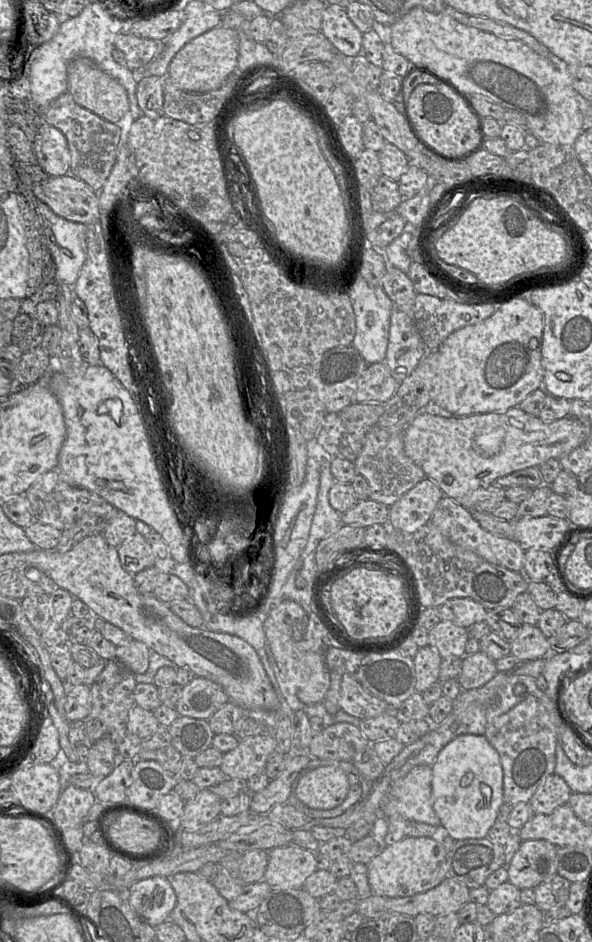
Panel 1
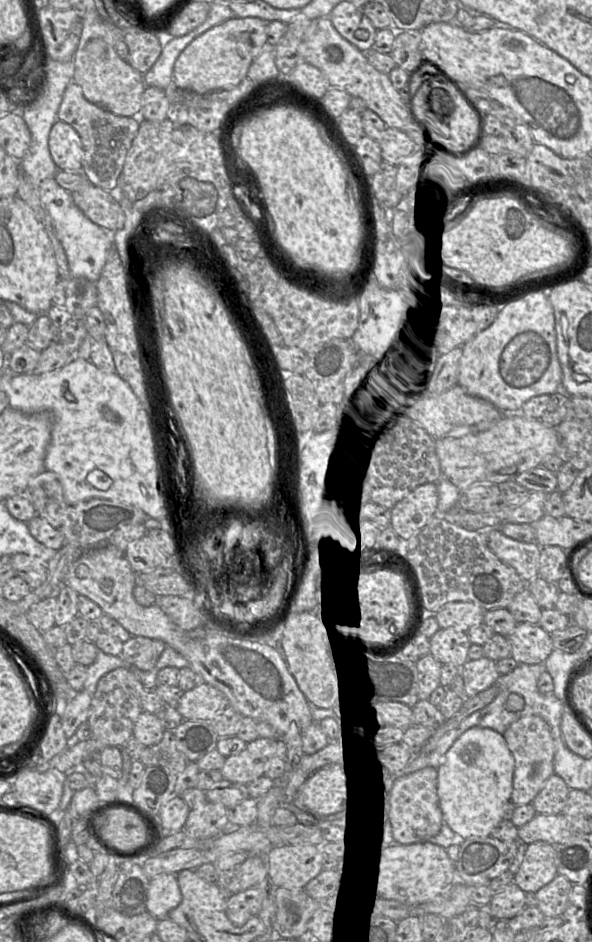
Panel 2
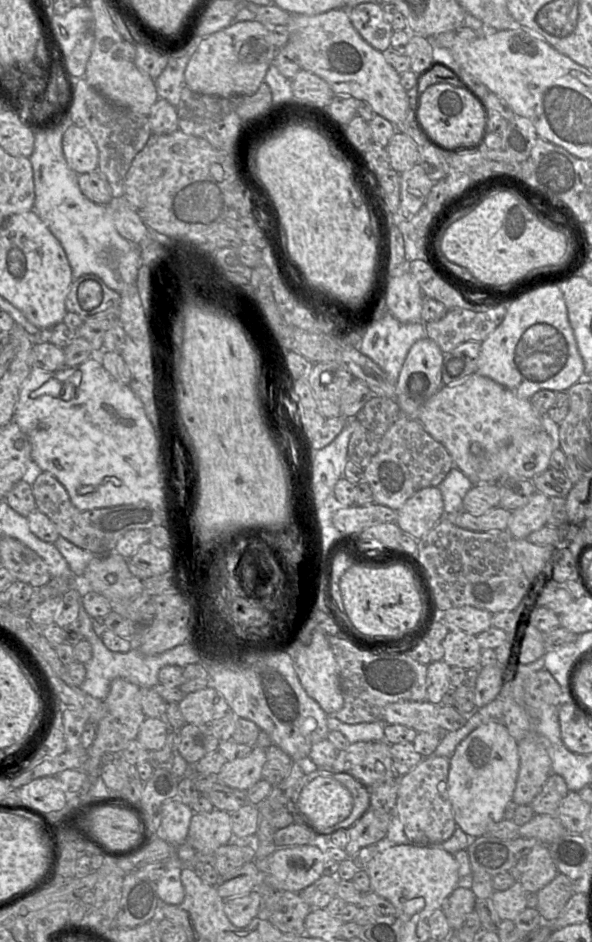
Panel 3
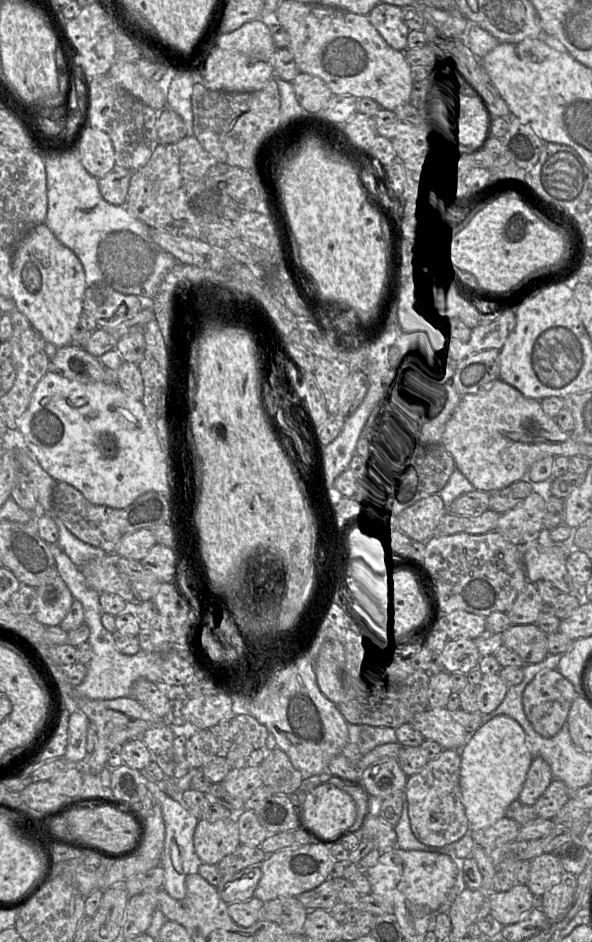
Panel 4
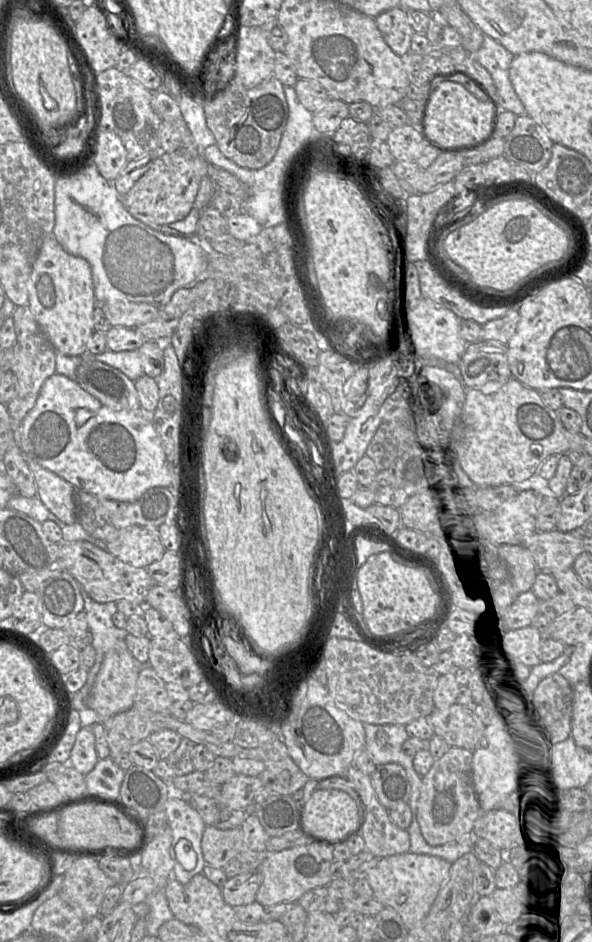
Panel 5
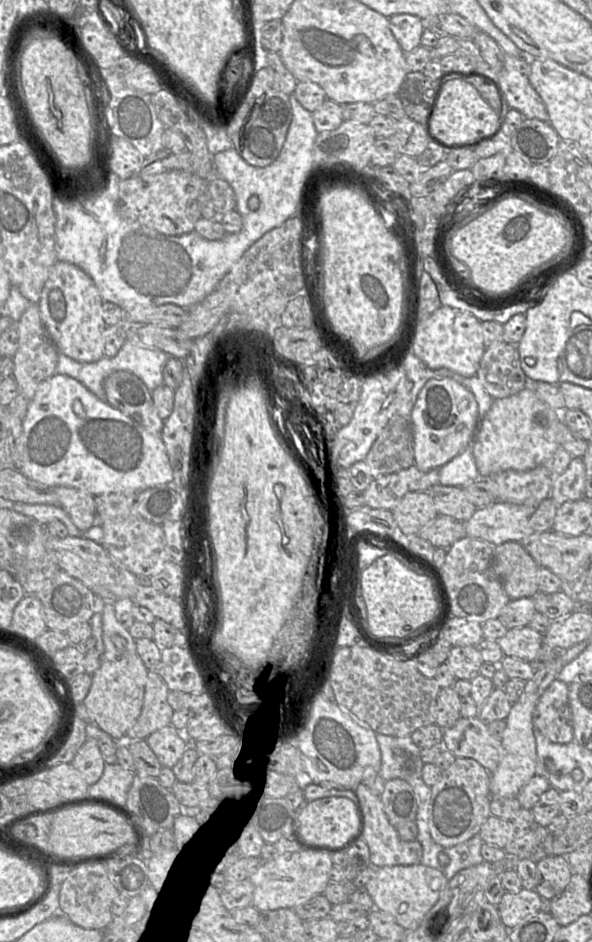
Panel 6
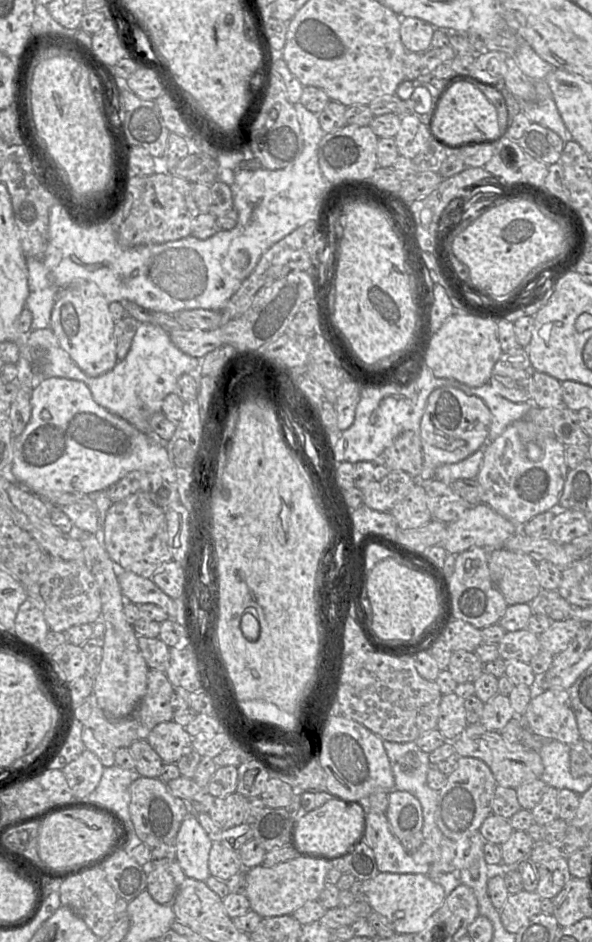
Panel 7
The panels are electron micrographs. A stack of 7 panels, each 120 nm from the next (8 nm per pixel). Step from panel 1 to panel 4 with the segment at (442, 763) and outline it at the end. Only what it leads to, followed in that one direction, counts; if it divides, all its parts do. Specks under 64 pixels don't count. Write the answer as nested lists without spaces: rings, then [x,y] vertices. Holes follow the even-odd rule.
[[[508,715],[486,719],[460,749],[462,803],[471,830],[480,830],[505,817],[508,806],[517,800],[533,755],[521,725]]]

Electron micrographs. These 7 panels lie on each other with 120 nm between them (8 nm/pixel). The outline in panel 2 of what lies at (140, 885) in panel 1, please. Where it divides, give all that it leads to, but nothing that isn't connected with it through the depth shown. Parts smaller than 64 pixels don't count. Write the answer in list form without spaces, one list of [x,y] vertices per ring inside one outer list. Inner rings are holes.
[[[161,874],[150,879],[147,912],[158,920],[166,918],[182,901],[177,877],[175,874]]]

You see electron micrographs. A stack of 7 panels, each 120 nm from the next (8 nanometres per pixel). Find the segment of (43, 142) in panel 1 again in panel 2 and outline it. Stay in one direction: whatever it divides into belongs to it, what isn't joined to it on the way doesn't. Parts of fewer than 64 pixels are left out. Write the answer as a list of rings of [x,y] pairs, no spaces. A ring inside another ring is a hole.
[[[56,121],[49,133],[48,147],[58,170],[81,170],[84,149],[81,138],[69,124]]]

